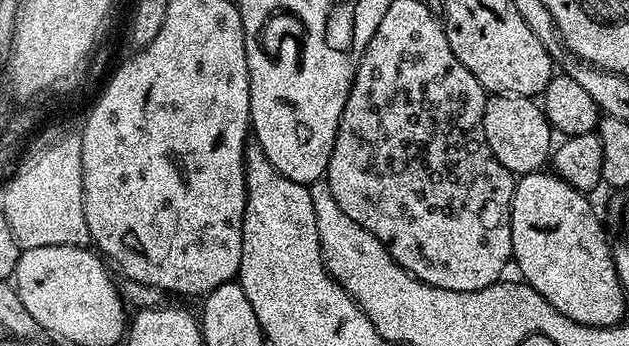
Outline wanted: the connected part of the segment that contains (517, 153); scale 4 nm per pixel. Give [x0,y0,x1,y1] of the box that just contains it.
[484,93,552,175]

